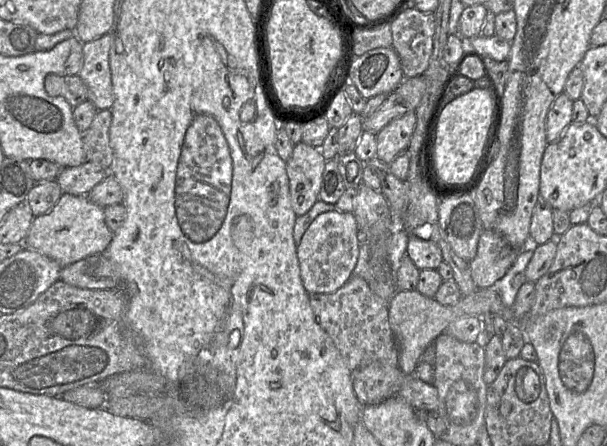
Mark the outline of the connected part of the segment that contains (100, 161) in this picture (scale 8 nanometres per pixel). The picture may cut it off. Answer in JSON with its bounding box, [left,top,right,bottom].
[83,109,113,169]

